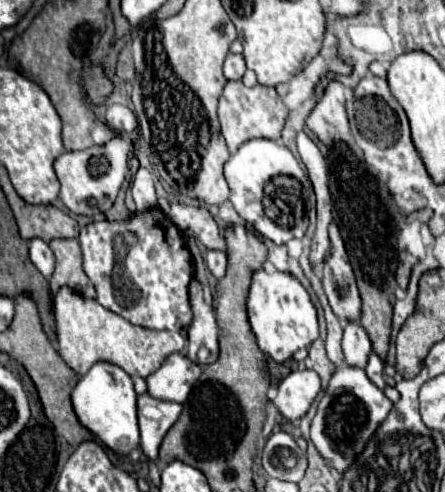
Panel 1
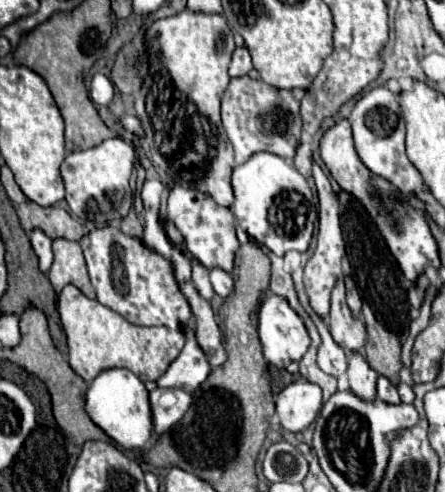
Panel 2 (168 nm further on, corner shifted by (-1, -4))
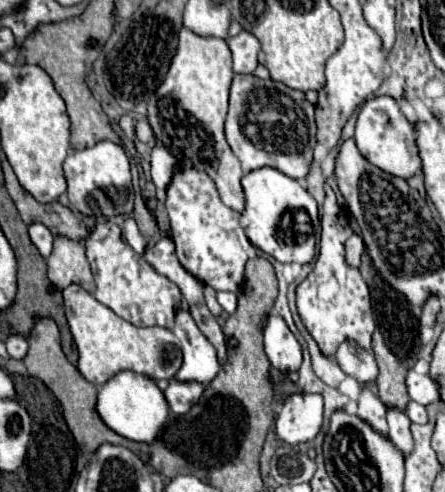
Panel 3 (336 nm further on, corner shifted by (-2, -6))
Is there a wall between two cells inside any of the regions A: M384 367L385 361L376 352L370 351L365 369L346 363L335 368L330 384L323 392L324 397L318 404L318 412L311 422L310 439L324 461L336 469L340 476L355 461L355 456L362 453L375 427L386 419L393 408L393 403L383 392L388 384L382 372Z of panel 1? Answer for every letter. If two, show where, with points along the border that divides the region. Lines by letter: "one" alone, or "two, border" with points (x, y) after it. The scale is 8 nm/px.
A: two, border (365, 369), (367, 377), (383, 390)

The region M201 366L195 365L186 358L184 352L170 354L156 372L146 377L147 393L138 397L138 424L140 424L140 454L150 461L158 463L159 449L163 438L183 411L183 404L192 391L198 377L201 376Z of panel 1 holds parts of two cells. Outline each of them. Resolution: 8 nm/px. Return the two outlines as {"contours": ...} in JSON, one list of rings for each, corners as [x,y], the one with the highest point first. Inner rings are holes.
{"contours":[[[[184,352],[170,354],[156,372],[145,378],[147,393],[152,398],[183,405],[201,376],[201,369]]],[[[148,393],[138,397],[138,424],[140,424],[140,454],[158,463],[163,438],[183,411],[183,405],[152,398]]]]}

